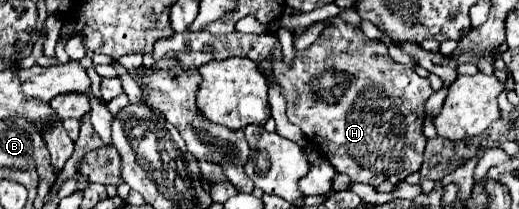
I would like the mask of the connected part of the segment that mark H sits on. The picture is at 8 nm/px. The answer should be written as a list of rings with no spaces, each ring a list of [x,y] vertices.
[[[334,17],[314,45],[296,53],[292,67],[284,61],[272,61],[272,65],[274,77],[288,103],[290,123],[298,125],[302,133],[314,141],[318,151],[322,151],[338,173],[346,173],[356,183],[380,185],[382,181],[392,181],[398,185],[410,173],[420,169],[426,145],[422,135],[424,101],[432,95],[430,81],[418,77],[414,69],[396,63],[382,41],[370,41],[360,27],[352,27]]]

